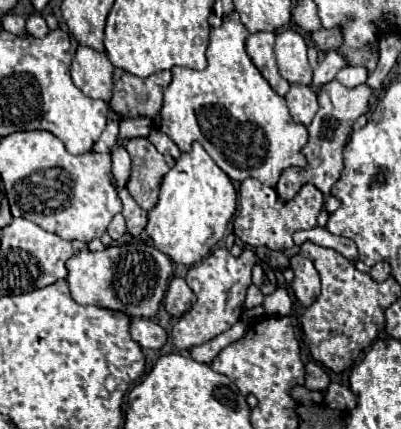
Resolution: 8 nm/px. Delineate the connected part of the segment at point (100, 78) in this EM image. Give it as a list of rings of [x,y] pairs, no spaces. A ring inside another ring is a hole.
[[[78,45],[70,65],[70,75],[82,93],[90,95],[92,99],[108,101],[114,87],[112,71],[114,67],[102,51],[96,51],[88,45]]]

